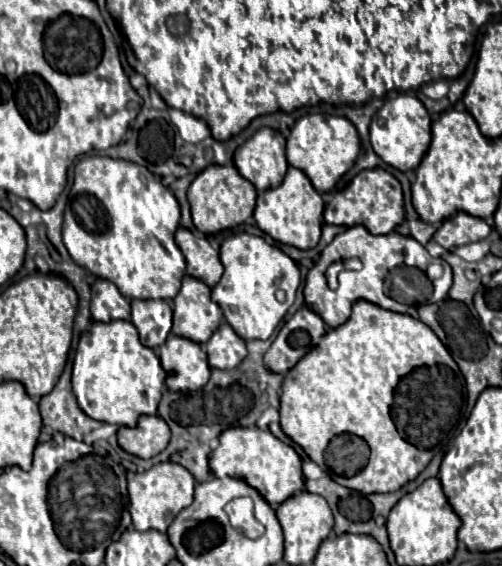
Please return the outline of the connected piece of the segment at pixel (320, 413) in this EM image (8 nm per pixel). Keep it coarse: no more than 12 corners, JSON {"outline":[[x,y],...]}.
{"outline":[[356,301],[284,375],[280,427],[338,433],[392,493],[452,447],[464,375],[420,319]]}

